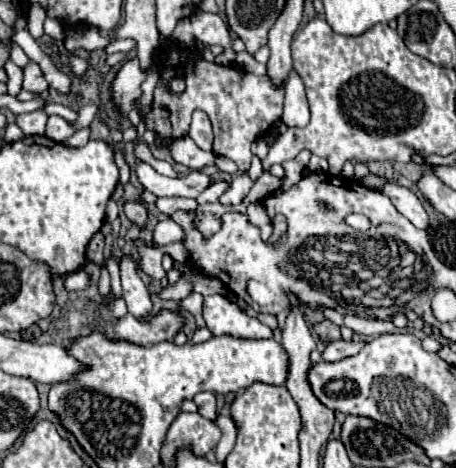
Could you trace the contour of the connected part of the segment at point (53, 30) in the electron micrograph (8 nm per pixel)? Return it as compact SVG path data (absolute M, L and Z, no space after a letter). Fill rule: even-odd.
M46 18L44 22L44 32L54 40L64 40L65 34L59 21Z

